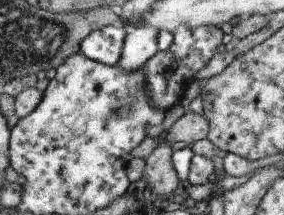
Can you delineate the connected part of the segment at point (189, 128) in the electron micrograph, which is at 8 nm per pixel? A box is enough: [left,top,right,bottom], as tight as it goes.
[168,113,210,144]

